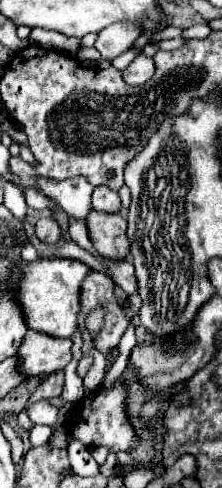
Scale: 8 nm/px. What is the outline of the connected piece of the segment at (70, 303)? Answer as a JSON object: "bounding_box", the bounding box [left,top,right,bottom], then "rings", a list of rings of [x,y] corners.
{"bounding_box":[16,258,92,338],"rings":[[[70,258],[38,260],[26,266],[20,260],[16,268],[24,268],[24,276],[20,282],[20,300],[22,300],[22,306],[24,306],[22,310],[26,312],[26,320],[30,328],[38,332],[48,332],[50,336],[56,336],[56,338],[72,336],[78,328],[82,282],[92,272],[92,268]]]}

